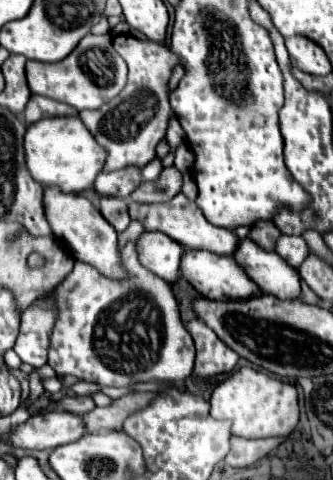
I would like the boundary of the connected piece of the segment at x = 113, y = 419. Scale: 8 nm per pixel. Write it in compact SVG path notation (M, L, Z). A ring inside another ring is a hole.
M134 392L114 400L110 406L94 408L82 414L82 422L86 432L102 432L102 430L120 430L126 416L140 410L154 398L154 392Z

